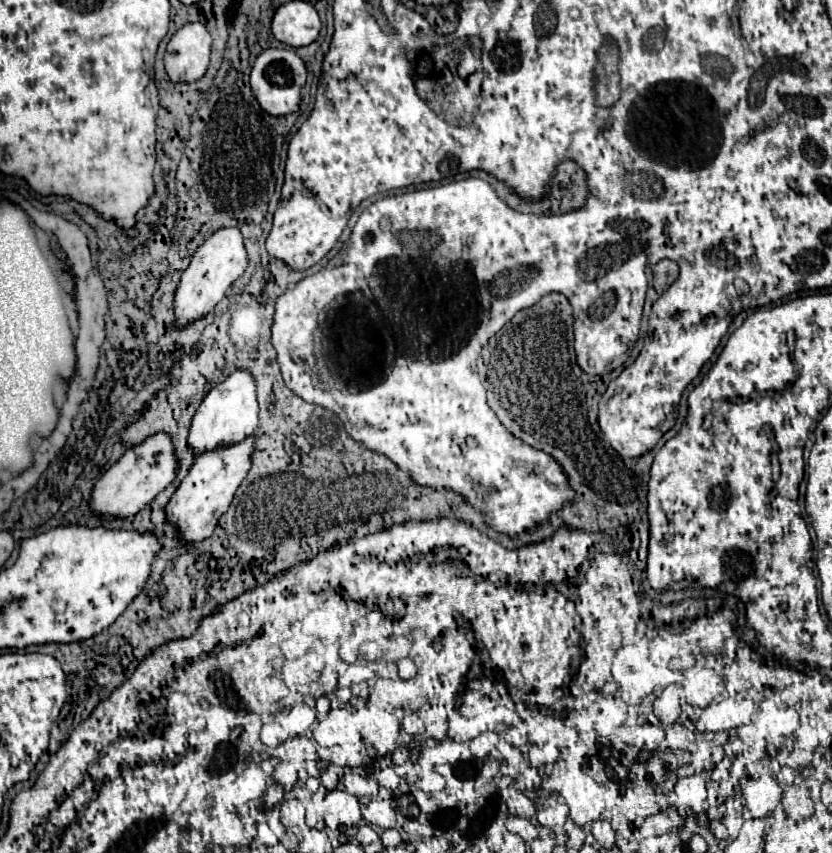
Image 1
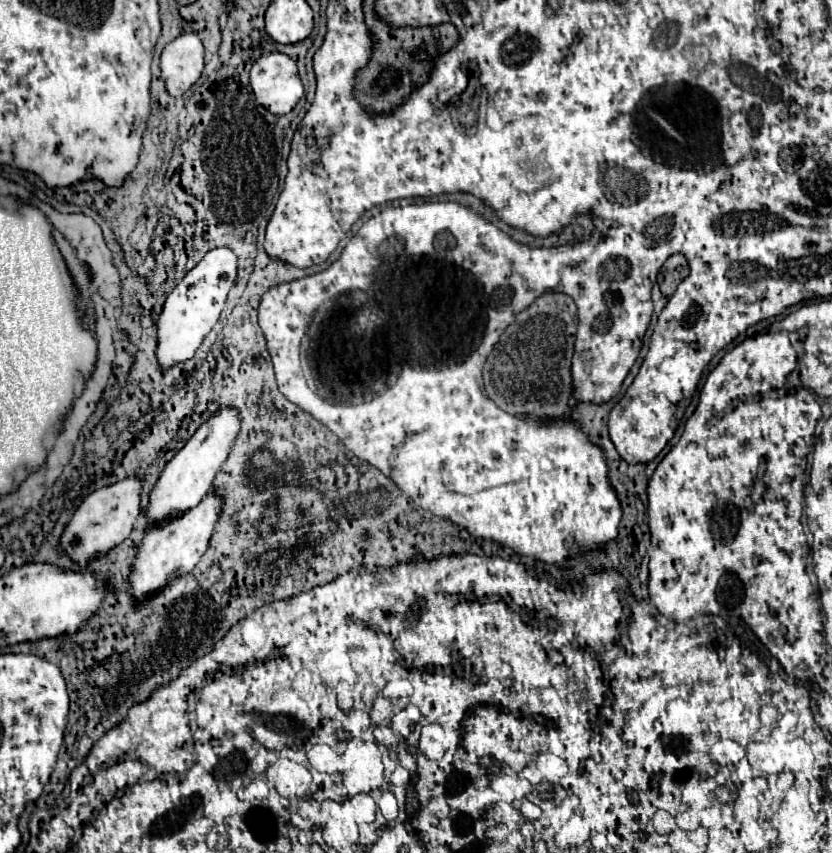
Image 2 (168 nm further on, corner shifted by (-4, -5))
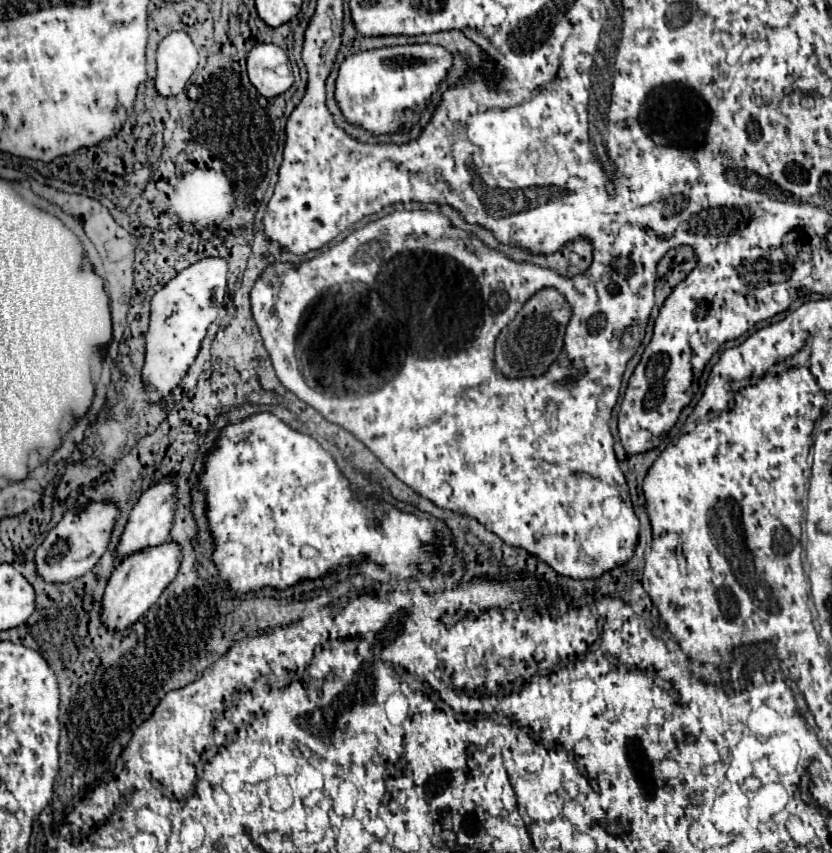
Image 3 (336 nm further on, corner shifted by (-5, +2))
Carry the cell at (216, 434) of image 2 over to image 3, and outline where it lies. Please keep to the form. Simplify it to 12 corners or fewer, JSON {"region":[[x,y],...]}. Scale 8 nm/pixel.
{"region":[[174,484],[142,494],[114,558],[164,544],[174,518]]}

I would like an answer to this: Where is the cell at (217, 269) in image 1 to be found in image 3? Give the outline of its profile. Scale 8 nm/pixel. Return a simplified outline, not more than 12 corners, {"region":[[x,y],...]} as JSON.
{"region":[[204,258],[152,296],[142,382],[164,400],[224,302]]}

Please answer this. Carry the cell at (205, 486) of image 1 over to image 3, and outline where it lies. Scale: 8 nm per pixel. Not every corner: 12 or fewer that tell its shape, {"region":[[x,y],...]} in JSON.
{"region":[[174,542],[122,560],[104,590],[106,628],[132,626],[174,580]]}

